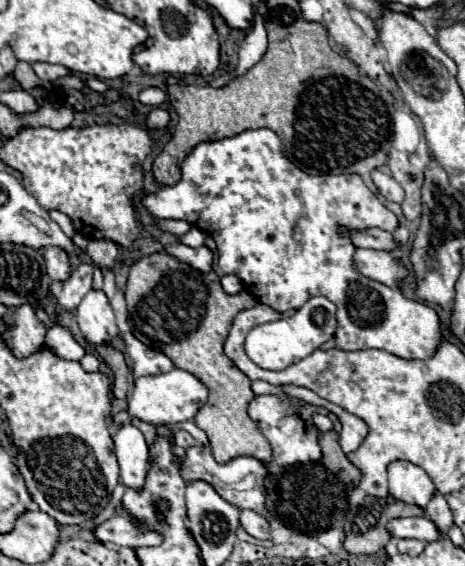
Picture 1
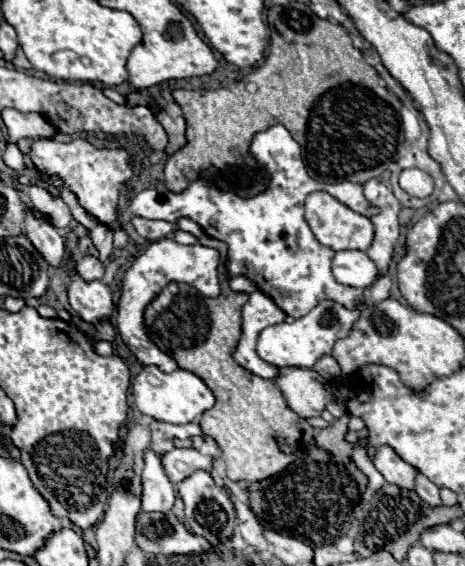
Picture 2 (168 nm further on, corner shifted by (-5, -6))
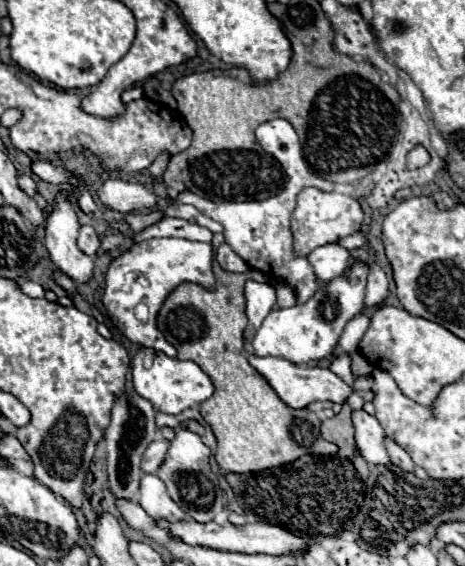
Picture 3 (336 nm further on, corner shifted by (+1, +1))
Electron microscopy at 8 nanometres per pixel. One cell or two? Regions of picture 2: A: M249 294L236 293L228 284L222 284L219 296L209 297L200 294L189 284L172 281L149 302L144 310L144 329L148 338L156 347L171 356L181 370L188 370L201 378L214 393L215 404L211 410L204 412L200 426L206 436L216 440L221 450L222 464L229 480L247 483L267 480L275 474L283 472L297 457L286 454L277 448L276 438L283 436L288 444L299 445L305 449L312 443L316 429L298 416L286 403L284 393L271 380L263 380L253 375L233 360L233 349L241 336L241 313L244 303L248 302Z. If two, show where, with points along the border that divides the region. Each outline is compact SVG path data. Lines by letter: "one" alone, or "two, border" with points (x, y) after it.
A: one

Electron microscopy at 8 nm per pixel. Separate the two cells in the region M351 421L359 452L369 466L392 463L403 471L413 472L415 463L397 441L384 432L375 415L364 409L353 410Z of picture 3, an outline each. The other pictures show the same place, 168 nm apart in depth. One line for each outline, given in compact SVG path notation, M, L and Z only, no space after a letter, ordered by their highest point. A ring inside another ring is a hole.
M364 409L353 410L351 421L354 426L355 440L359 452L369 466L388 465L390 459L383 448L383 438L387 436L375 415L366 413Z
M389 435L384 436L383 448L386 449L387 457L392 464L403 469L403 471L413 472L415 463L412 462L409 453L407 453L407 451L404 450L404 448L401 447L393 437L390 437Z

